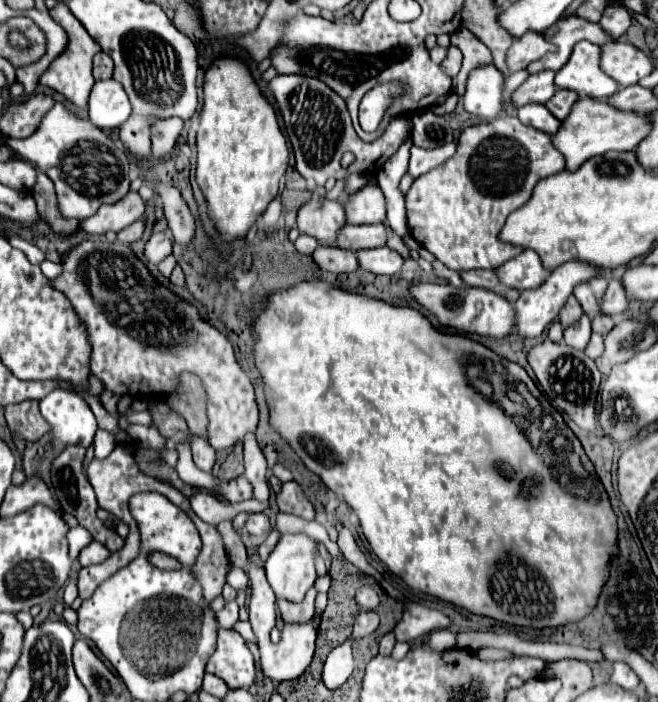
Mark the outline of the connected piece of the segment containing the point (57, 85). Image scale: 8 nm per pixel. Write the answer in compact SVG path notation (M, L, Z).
M57 4L55 8L51 8L51 16L53 16L55 22L59 22L59 24L67 30L67 34L69 34L69 46L67 46L67 50L63 52L63 56L59 56L59 58L49 66L49 70L41 76L39 82L41 82L43 86L49 86L51 90L63 94L63 96L65 96L71 104L75 104L77 108L87 108L87 98L89 98L91 88L93 88L93 84L95 84L95 80L93 80L93 76L91 76L91 58L93 58L97 52L101 52L101 48L99 48L99 44L89 36L89 32L81 26L81 22L69 12L69 8L67 8L65 4Z

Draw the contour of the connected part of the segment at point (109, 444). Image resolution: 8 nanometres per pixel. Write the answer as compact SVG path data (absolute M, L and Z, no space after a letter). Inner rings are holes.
M109 432L95 434L95 458L107 458L115 448L115 438Z

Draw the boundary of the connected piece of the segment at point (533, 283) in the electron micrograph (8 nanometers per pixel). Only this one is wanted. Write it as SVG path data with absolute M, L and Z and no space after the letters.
M525 250L517 258L499 266L497 276L509 288L527 290L527 288L539 288L547 280L547 276L551 276L551 270L543 266L537 252Z

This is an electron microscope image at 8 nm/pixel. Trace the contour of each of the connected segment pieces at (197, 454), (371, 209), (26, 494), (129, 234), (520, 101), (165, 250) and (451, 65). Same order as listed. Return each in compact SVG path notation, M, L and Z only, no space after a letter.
M195 436L195 440L191 442L191 450L193 450L193 462L199 470L205 472L213 472L215 466L215 450L199 436Z
M371 184L345 202L349 224L381 224L387 218L387 204L379 186Z
M31 476L25 480L25 484L21 486L11 486L5 494L5 500L1 504L1 516L13 516L19 514L21 510L27 510L35 504L47 504L53 510L59 510L59 506L55 504L55 500L51 498L49 488L45 486L45 482L37 476Z
M137 220L137 222L133 222L131 226L123 228L123 230L117 234L117 238L119 238L121 242L125 242L125 244L133 244L135 240L139 240L139 238L141 238L143 230L145 230L143 220Z
M551 70L531 74L511 96L511 102L515 104L515 108L531 104L531 102L547 104L547 100L551 100L551 96L555 96L557 92L553 78L555 78L555 72Z
M169 232L151 234L151 238L145 244L145 260L157 266L169 254L171 254L171 234Z
M455 46L449 48L449 54L447 54L447 58L443 60L441 68L443 68L451 78L455 78L455 76L459 74L459 70L461 70L461 52L459 52Z

